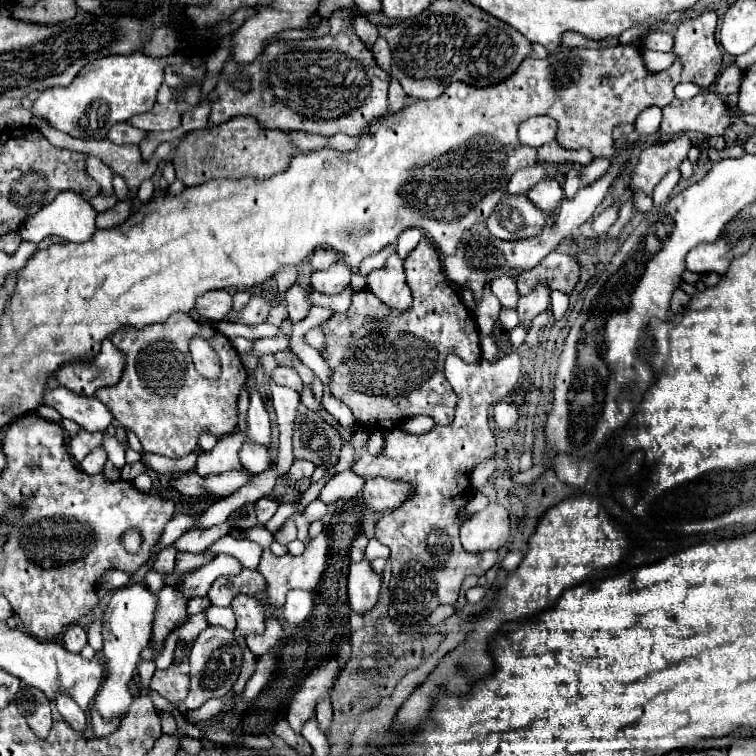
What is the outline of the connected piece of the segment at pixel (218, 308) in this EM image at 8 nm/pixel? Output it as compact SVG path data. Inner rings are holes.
M210 290L196 300L196 310L206 320L226 320L228 310L232 310L232 294L228 290Z

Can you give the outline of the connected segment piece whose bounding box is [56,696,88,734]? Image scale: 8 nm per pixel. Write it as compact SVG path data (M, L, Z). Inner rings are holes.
M58 696L56 698L56 708L58 708L60 716L72 726L72 730L76 730L76 734L84 734L86 732L86 728L88 728L86 712L80 710L70 696Z

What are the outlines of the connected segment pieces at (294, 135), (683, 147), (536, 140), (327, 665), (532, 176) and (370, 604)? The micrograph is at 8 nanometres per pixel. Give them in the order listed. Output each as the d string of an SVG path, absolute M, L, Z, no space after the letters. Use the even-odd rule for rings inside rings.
M288 132L288 138L292 142L292 146L300 152L308 152L308 150L320 150L324 146L328 146L324 136L314 136L308 132Z
M686 134L674 136L662 146L648 146L640 152L638 164L634 166L630 174L630 192L644 192L652 196L654 186L672 170L678 168L680 162L686 160L688 150L692 148L692 142Z
M534 116L534 118L528 118L526 122L520 124L518 136L520 136L520 142L524 146L540 148L540 146L548 144L550 140L554 140L556 130L558 130L558 126L556 126L556 120L554 118Z
M330 660L324 662L322 666L318 666L300 686L300 690L296 692L296 696L290 702L288 708L288 722L290 728L300 734L304 722L312 720L316 716L316 702L320 698L324 698L332 686L332 678L338 674L340 664L338 660Z
M536 162L534 166L528 166L524 170L518 170L508 180L508 194L526 194L536 182L546 178L546 166L544 162Z
M368 562L350 564L348 574L348 604L354 612L364 614L374 608L380 592L380 576L370 568Z

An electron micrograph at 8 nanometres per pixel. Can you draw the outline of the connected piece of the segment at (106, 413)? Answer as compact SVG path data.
M64 386L48 388L44 392L44 404L56 408L64 418L74 420L76 424L80 424L90 432L106 430L108 424L114 420L110 410L98 398L72 394Z

